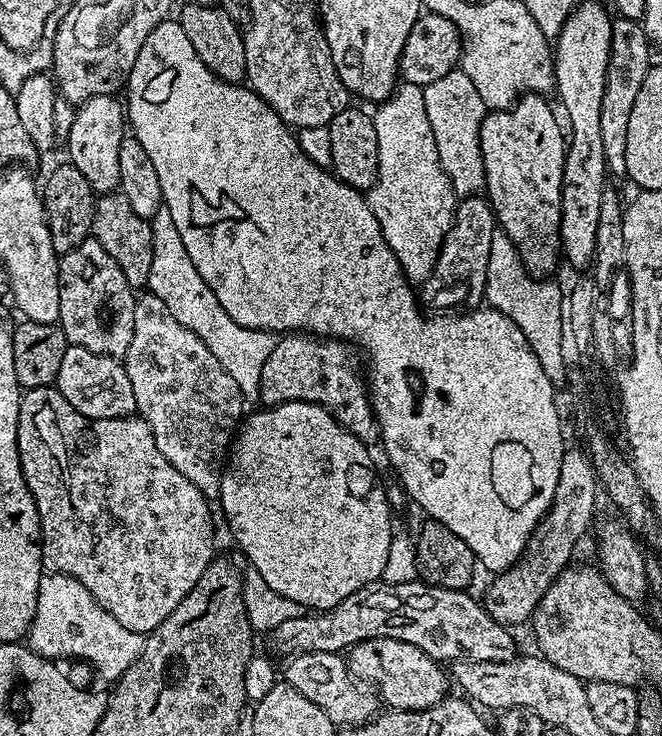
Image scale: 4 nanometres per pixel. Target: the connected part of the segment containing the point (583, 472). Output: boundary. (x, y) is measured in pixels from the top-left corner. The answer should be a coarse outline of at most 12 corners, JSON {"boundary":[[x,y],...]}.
{"boundary":[[569,447],[552,505],[524,555],[482,596],[499,624],[525,623],[569,567],[598,479]]}

